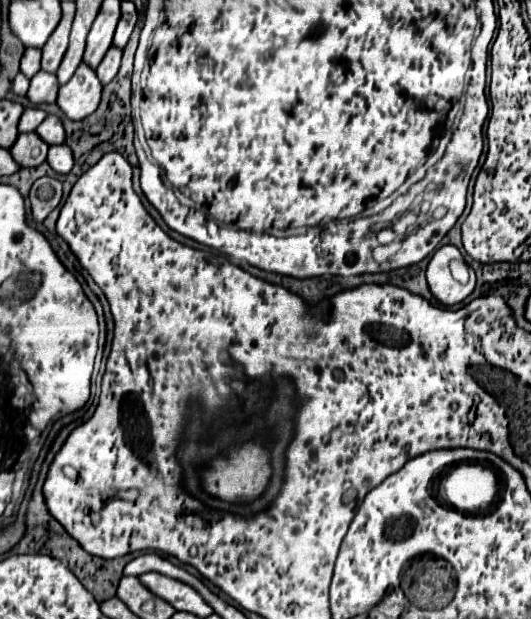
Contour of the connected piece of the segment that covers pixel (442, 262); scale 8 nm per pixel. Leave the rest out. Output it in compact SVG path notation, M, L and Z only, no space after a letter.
M444 245L434 253L426 269L426 279L428 279L428 287L432 295L446 307L462 303L474 291L474 283L476 283L474 277L470 279L468 285L458 283L448 269L448 263L452 259L462 259L460 251L454 245Z

